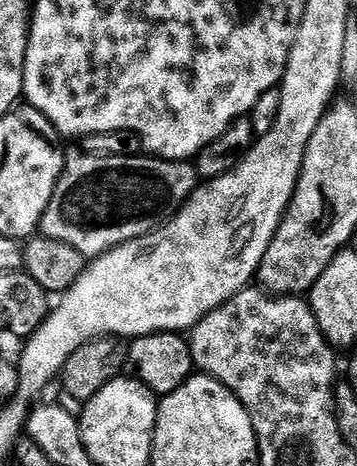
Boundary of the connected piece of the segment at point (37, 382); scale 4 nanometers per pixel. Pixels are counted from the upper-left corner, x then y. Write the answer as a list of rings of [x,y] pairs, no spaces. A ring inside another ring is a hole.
[[[298,49],[298,53],[292,51],[290,58],[286,64],[286,74],[282,76],[282,84],[280,92],[282,102],[280,103],[280,115],[276,119],[276,123],[272,127],[272,131],[261,134],[255,140],[253,147],[248,151],[245,160],[241,161],[232,171],[228,171],[219,177],[211,177],[205,183],[199,184],[198,188],[190,194],[185,205],[178,210],[175,217],[169,218],[166,224],[155,229],[152,233],[146,233],[142,237],[137,237],[131,241],[126,241],[123,245],[117,245],[114,249],[107,249],[94,262],[92,260],[85,266],[85,269],[79,278],[76,279],[73,286],[61,294],[62,302],[55,304],[51,308],[50,313],[46,316],[45,323],[33,333],[31,337],[25,338],[25,345],[20,352],[20,356],[16,361],[19,375],[19,385],[17,396],[23,397],[24,400],[30,401],[33,397],[38,397],[50,384],[55,384],[56,378],[61,374],[63,367],[66,366],[70,357],[77,349],[84,347],[89,341],[95,341],[98,337],[120,337],[123,339],[133,339],[143,337],[144,335],[152,335],[153,333],[180,333],[185,334],[187,331],[193,330],[194,326],[199,325],[212,311],[216,311],[224,303],[228,303],[228,299],[235,297],[242,289],[247,288],[255,280],[260,263],[264,259],[264,255],[268,251],[268,247],[272,243],[272,239],[278,230],[278,224],[282,222],[282,216],[286,213],[290,200],[294,198],[294,192],[298,186],[298,177],[302,174],[302,164],[304,163],[304,155],[308,143],[312,139],[312,135],[316,131],[316,127],[320,123],[320,119],[326,110],[330,108],[335,100],[336,94],[340,87],[334,84],[334,65],[330,65],[330,69],[326,69],[326,65],[302,65],[302,57],[306,57],[306,53],[302,53],[302,49]]]

